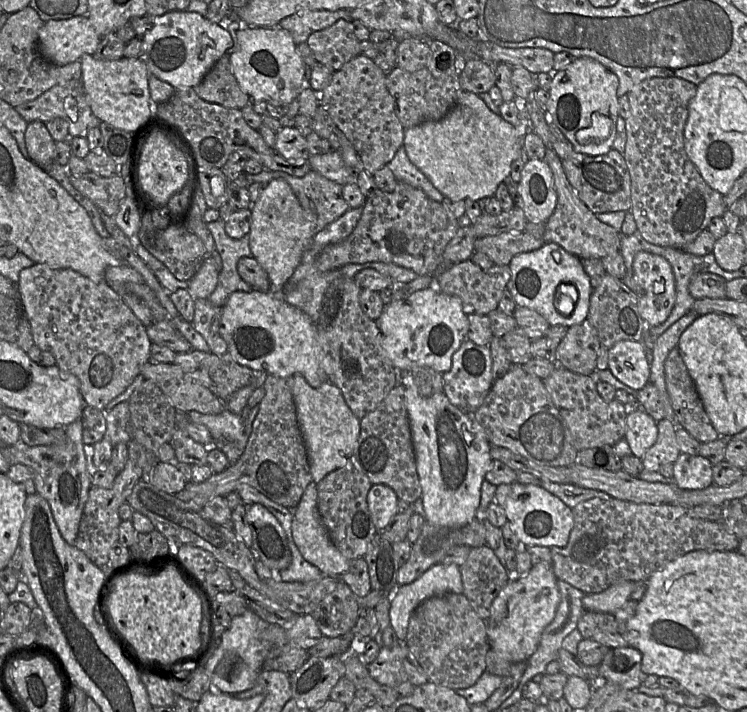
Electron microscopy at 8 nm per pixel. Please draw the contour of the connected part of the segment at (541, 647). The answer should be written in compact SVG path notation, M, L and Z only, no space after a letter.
M558 579L557 585L561 600L557 608L556 615L553 621L543 631L537 649L528 659L526 669L520 680L520 686L525 686L538 674L545 674L547 665L551 661L557 659L561 648L576 656L578 644L582 639L584 639L582 634L576 628L579 619L586 611L582 604L582 600L586 593L560 579Z

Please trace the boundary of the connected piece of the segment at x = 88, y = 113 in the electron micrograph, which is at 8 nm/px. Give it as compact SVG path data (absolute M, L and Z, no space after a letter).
M82 79L56 85L15 109L28 123L47 123L54 118L66 120L69 138L87 137L89 130L99 128L101 123L91 110Z

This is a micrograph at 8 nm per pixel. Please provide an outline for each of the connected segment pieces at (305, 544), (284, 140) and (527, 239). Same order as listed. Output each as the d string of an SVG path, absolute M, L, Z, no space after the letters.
M313 481L305 489L293 510L292 536L303 558L316 566L324 576L341 577L349 568L349 561L331 542L317 507L317 484Z
M282 127L276 134L274 150L295 166L308 162L307 139L295 127Z
M527 232L502 233L477 239L474 252L486 254L495 265L509 266L517 254L537 250L544 243L543 238L536 238Z

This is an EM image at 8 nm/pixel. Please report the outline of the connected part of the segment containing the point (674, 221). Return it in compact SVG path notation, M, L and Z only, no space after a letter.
M653 77L635 86L627 96L629 114L626 123L626 144L623 157L631 178L631 209L637 230L647 242L663 247L683 249L705 229L715 217L727 211L724 196L712 189L685 152L684 128L688 107L697 85L677 77Z

